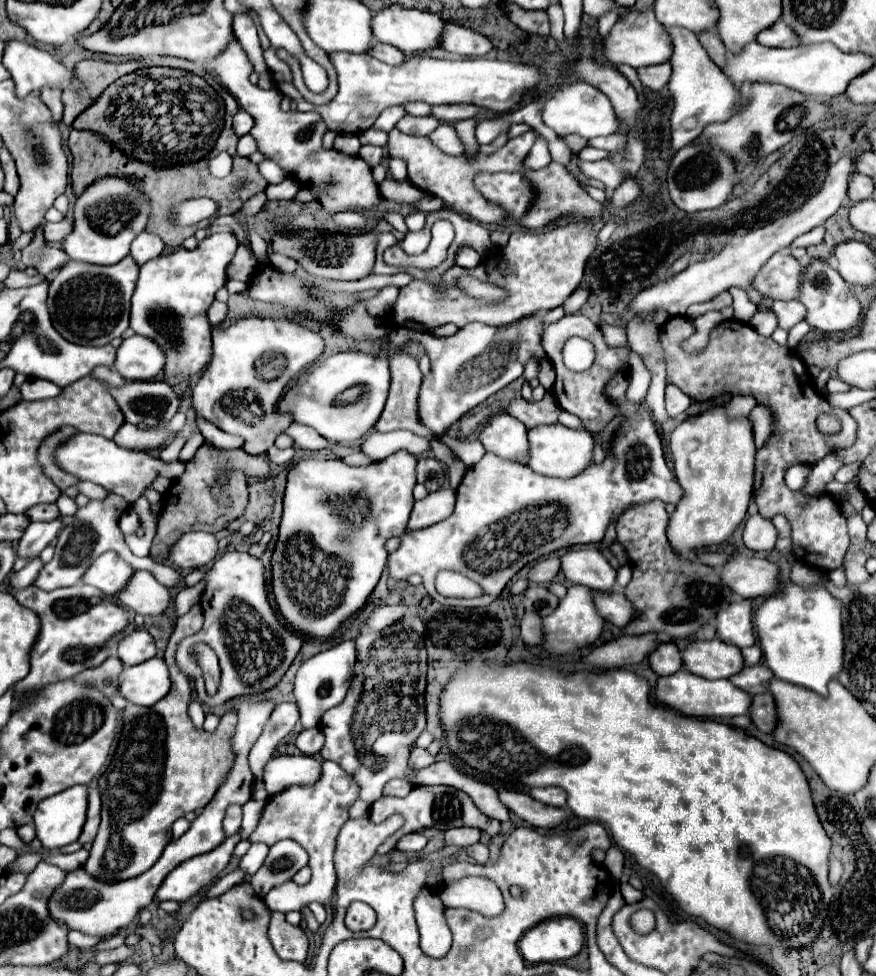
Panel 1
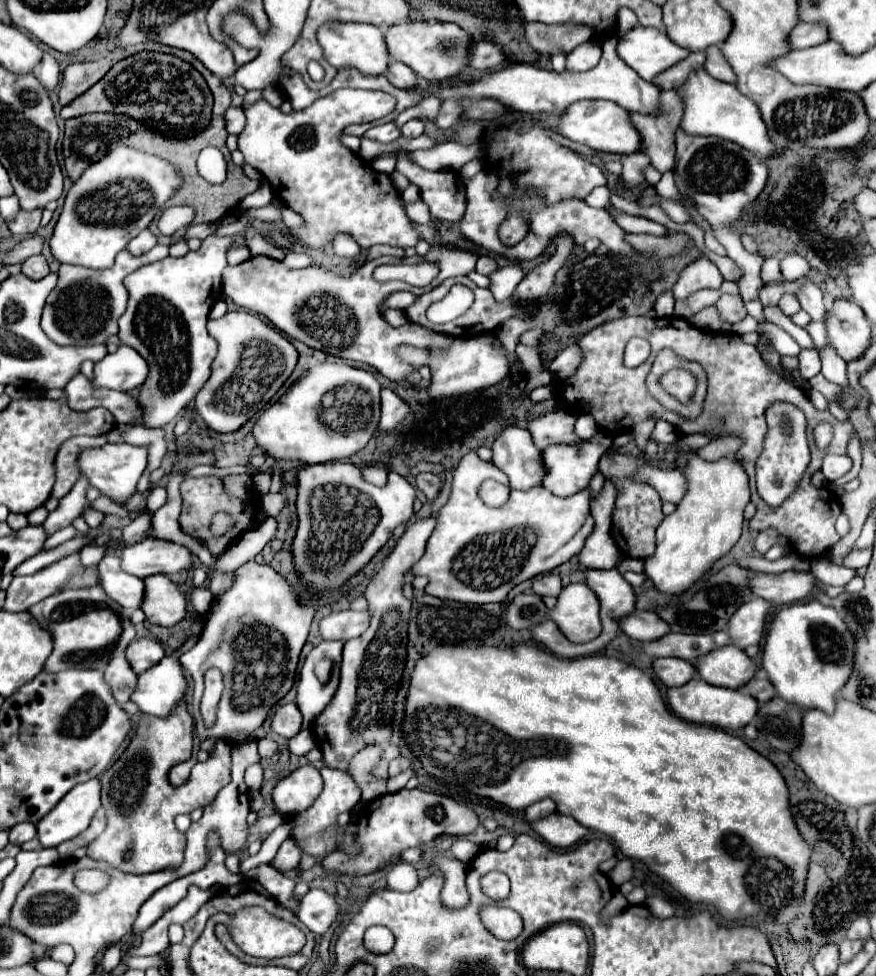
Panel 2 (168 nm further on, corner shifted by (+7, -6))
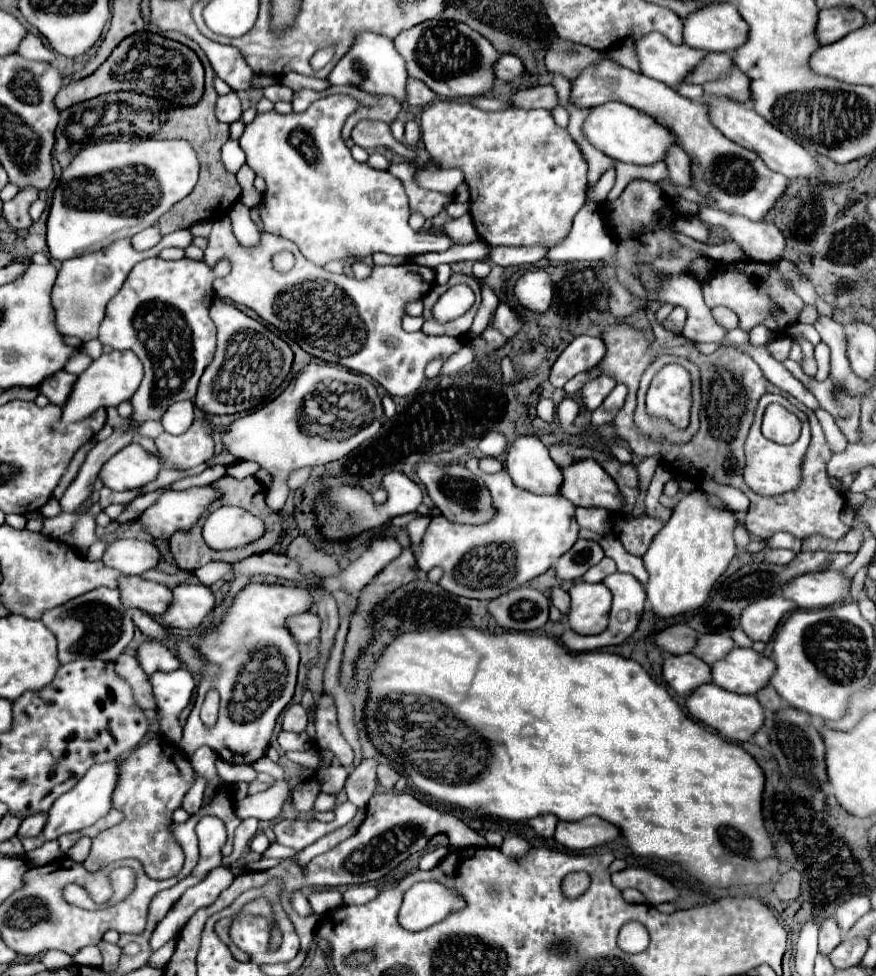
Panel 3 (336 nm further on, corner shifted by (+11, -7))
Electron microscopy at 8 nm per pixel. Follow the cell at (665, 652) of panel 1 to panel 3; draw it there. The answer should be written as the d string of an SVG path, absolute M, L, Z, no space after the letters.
M693 653L667 657L663 663L663 677L681 697L689 697L699 685L713 681L711 667Z

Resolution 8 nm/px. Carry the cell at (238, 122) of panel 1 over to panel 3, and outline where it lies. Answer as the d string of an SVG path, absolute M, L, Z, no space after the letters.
M231 91L227 95L221 95L217 99L215 113L217 113L217 119L221 119L223 123L233 123L233 121L241 119L241 101L239 101L237 93Z

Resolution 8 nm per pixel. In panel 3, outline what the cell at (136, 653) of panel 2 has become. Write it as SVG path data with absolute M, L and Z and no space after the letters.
M151 639L139 645L137 659L147 675L153 675L155 671L175 671L181 667L171 649L167 649L163 643L153 643Z

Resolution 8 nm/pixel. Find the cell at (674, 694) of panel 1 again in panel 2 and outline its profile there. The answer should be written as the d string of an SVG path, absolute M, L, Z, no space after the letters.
M691 678L683 686L669 688L667 690L667 702L673 708L673 712L687 722L719 726L719 728L725 728L725 730L739 730L739 728L747 726L755 718L757 706L759 706L759 702L753 696L749 696L741 690L711 686L711 684L703 682L701 678Z

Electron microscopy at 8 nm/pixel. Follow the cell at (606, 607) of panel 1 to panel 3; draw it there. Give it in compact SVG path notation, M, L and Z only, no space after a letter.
M673 625L673 627L667 627L665 631L653 635L653 641L667 653L675 653L675 655L681 655L681 653L689 653L693 651L693 647L697 645L697 631L691 629L689 625Z

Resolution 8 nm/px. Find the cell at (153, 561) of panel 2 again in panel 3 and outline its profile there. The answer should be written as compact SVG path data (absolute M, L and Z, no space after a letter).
M117 539L107 545L101 561L107 567L123 571L125 575L141 575L153 569L159 561L159 551L155 545L137 539Z

